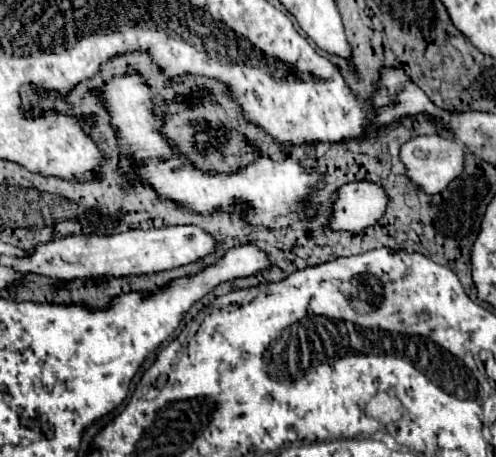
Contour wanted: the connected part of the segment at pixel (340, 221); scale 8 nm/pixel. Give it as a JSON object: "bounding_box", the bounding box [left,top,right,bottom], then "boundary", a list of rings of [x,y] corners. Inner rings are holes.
{"bounding_box":[330,181,388,231],"boundary":[[[356,181],[338,189],[338,201],[334,203],[334,215],[330,219],[332,229],[362,231],[376,225],[388,209],[388,193],[382,185],[372,181]]]}

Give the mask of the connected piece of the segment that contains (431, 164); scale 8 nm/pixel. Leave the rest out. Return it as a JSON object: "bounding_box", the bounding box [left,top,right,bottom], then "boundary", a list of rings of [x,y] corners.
{"bounding_box":[400,135,466,193],"boundary":[[[420,135],[410,139],[402,145],[400,151],[402,163],[408,169],[408,177],[424,191],[424,193],[440,193],[444,191],[456,177],[462,175],[466,165],[466,147],[456,137],[442,137],[434,135]]]}

